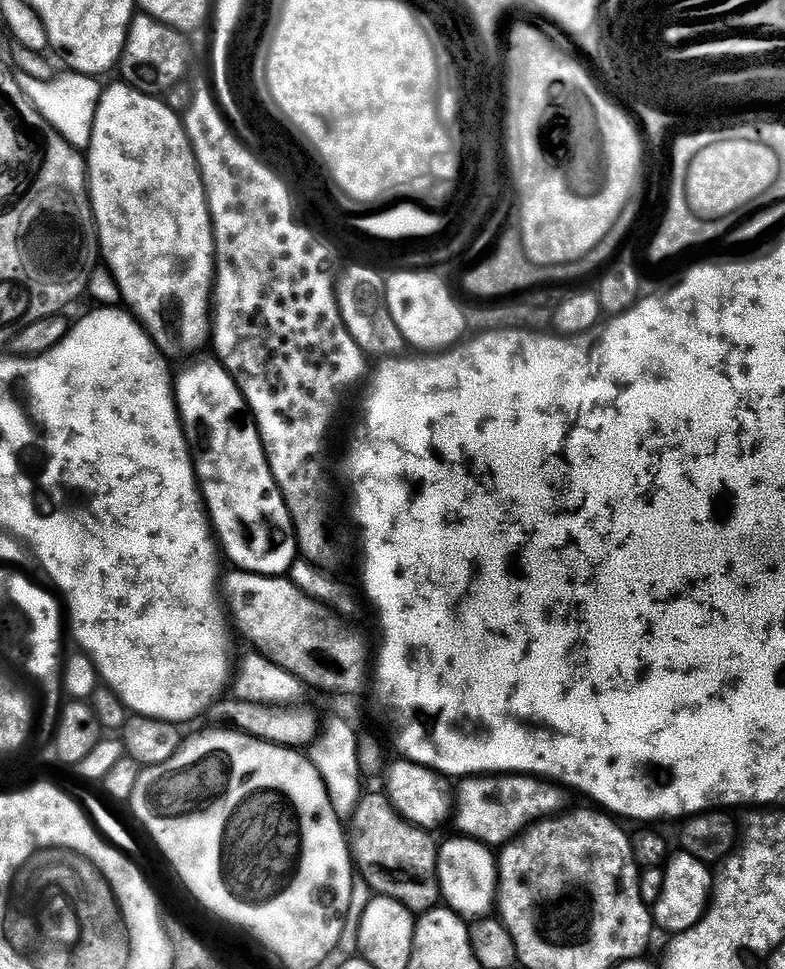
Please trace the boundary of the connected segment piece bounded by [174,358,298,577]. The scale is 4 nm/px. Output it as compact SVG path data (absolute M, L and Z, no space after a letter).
M209 358L196 360L186 365L181 372L177 371L174 391L180 423L184 426L184 437L192 449L200 494L204 497L204 507L223 555L225 552L237 564L240 572L252 572L255 576L287 577L291 573L292 563L298 560L296 526L292 522L286 494L270 470L260 431L242 390L238 390L234 378L220 365L219 360Z

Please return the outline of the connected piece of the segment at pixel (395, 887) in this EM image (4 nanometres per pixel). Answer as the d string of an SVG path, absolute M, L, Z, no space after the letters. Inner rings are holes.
M376 792L361 795L357 808L350 819L350 851L352 863L359 879L369 885L372 892L378 896L389 896L402 906L406 906L414 914L423 914L441 903L440 879L438 878L438 840L427 828L419 828L411 824L405 816L397 812L387 795Z

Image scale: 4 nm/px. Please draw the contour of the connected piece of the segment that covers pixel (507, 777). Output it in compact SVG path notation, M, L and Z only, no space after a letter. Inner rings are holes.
M504 774L489 779L492 781L485 788L480 780L483 779L464 778L459 781L460 789L454 792L454 818L456 814L456 828L460 831L457 833L461 837L479 840L481 844L503 846L536 821L559 813L565 807L565 793L555 783L545 782L531 774ZM488 808L497 816L497 820L489 824Z

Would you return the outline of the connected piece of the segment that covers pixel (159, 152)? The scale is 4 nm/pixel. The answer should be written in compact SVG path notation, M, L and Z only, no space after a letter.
M117 82L103 89L100 101L94 114L94 126L90 146L86 149L88 165L88 192L92 196L92 213L96 219L96 235L98 248L104 251L103 263L111 272L116 287L120 290L120 299L130 309L133 316L144 325L144 329L152 336L153 342L164 353L165 357L173 358L179 352L196 348L200 343L207 343L212 334L213 321L210 319L210 301L214 296L214 257L216 254L216 237L212 235L212 216L208 213L208 196L204 192L204 179L200 177L200 167L192 149L192 143L184 129L183 119L172 108L163 104L156 94L140 92L129 84Z

